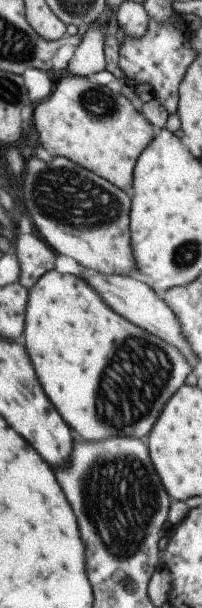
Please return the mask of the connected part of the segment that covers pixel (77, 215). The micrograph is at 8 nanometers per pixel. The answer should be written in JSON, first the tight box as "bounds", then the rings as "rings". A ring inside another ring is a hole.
{"bounds":[20,158,137,277],"rings":[[[30,158],[26,162],[26,172],[20,180],[20,196],[22,206],[30,214],[33,232],[40,236],[55,254],[70,256],[82,268],[92,268],[103,275],[120,275],[126,277],[137,270],[130,244],[128,230],[131,198],[124,190],[96,176],[93,172],[78,168],[66,158],[52,158],[50,162],[42,162]]]}

